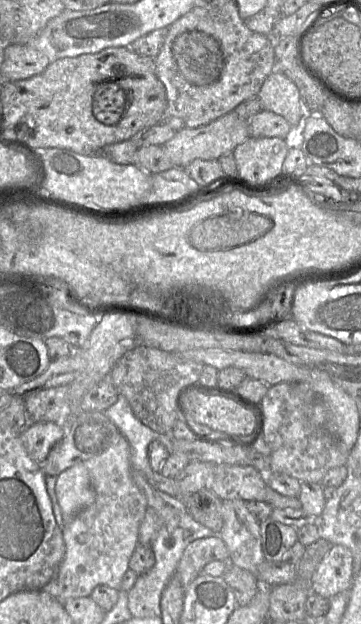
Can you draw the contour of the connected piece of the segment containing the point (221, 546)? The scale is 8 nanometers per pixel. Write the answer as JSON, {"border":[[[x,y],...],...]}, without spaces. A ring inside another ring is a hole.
{"border":[[[220,536],[196,539],[185,548],[175,575],[186,589],[206,564],[216,560],[228,562],[228,559],[228,548]]]}

